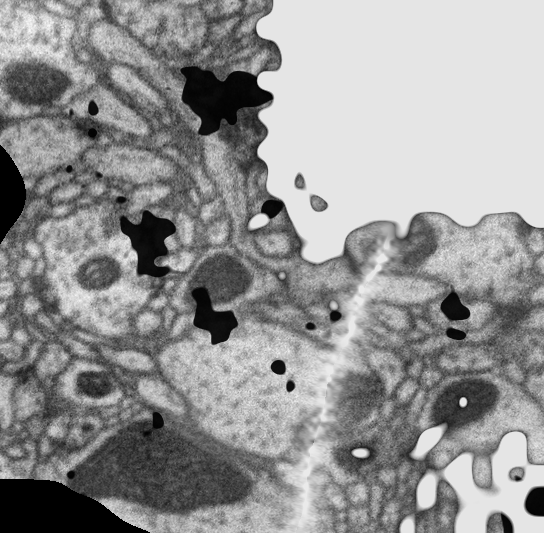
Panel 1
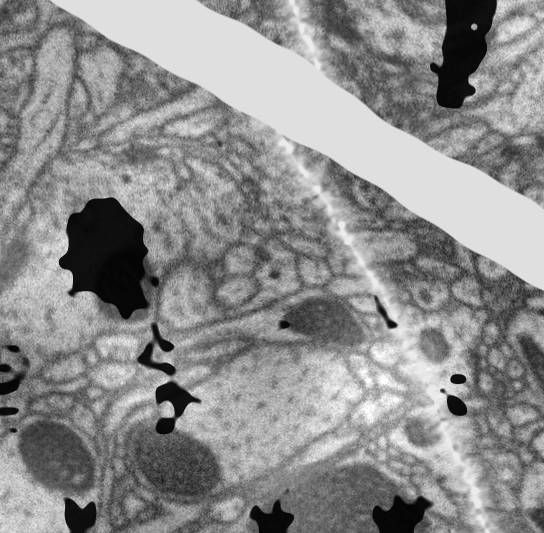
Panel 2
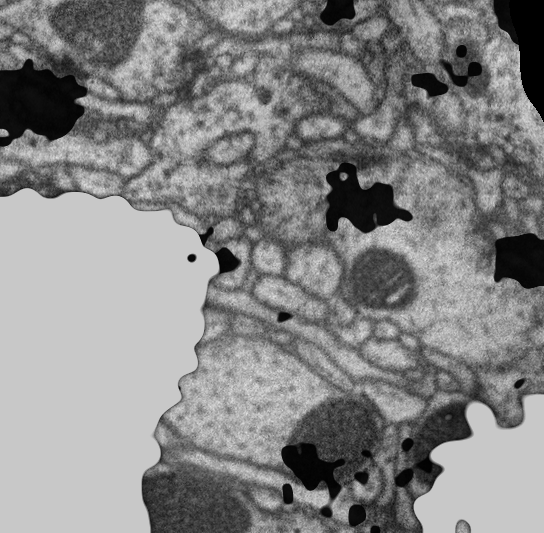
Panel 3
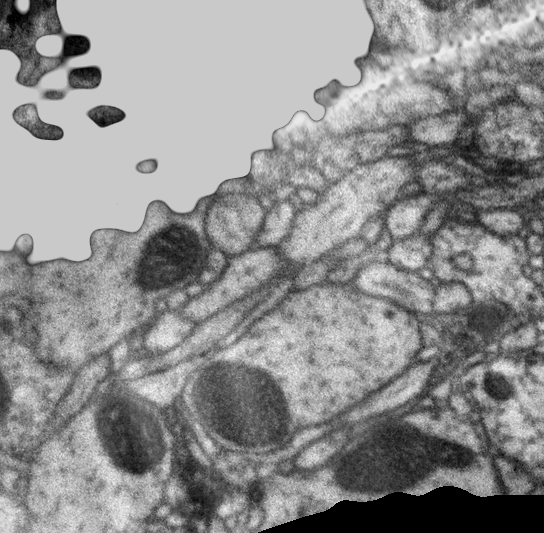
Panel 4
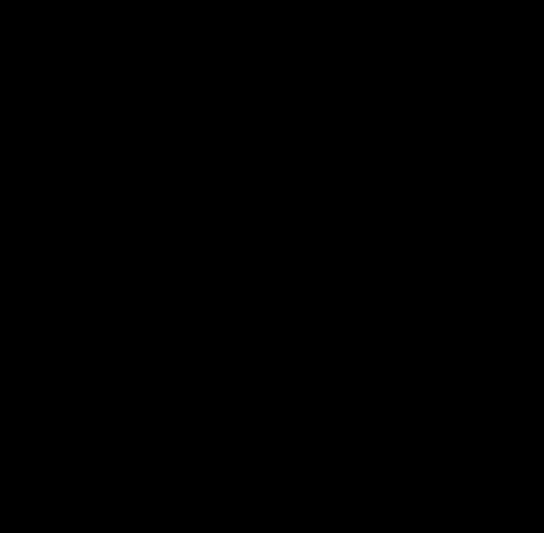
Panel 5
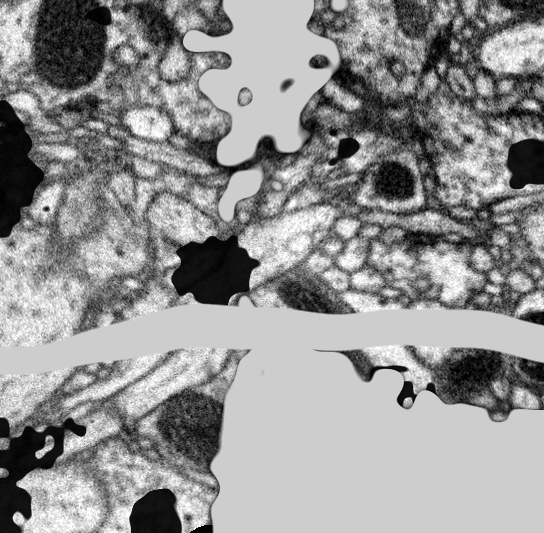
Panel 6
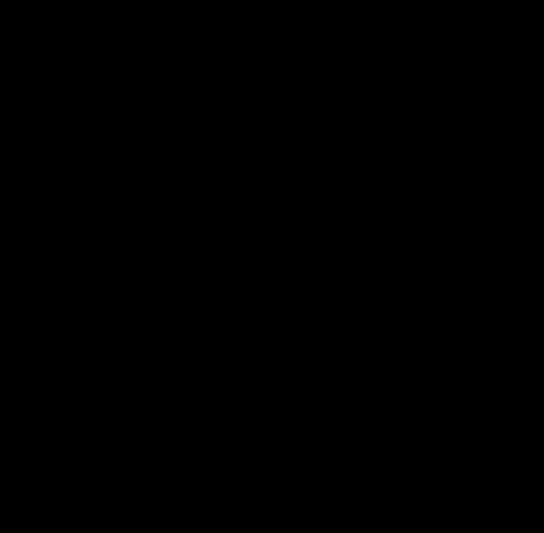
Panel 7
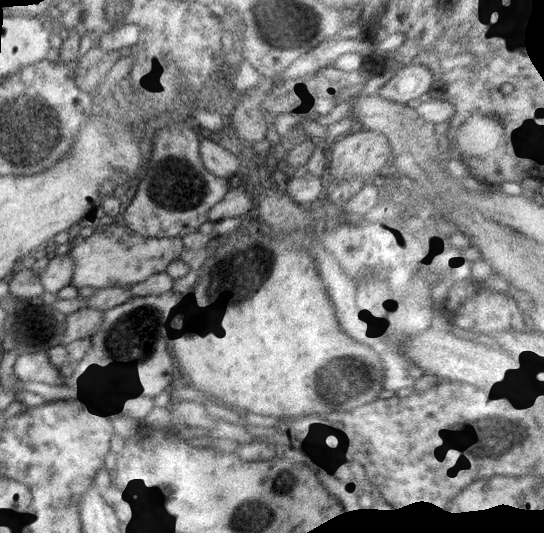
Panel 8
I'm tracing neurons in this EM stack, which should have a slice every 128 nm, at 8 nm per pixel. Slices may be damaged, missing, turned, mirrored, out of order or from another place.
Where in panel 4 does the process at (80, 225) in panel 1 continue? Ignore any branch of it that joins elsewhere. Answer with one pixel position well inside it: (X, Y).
(495, 276)

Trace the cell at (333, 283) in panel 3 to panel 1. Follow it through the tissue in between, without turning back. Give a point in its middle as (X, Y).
(312, 271)

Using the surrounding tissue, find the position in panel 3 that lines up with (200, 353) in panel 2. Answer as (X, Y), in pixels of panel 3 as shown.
(290, 333)

